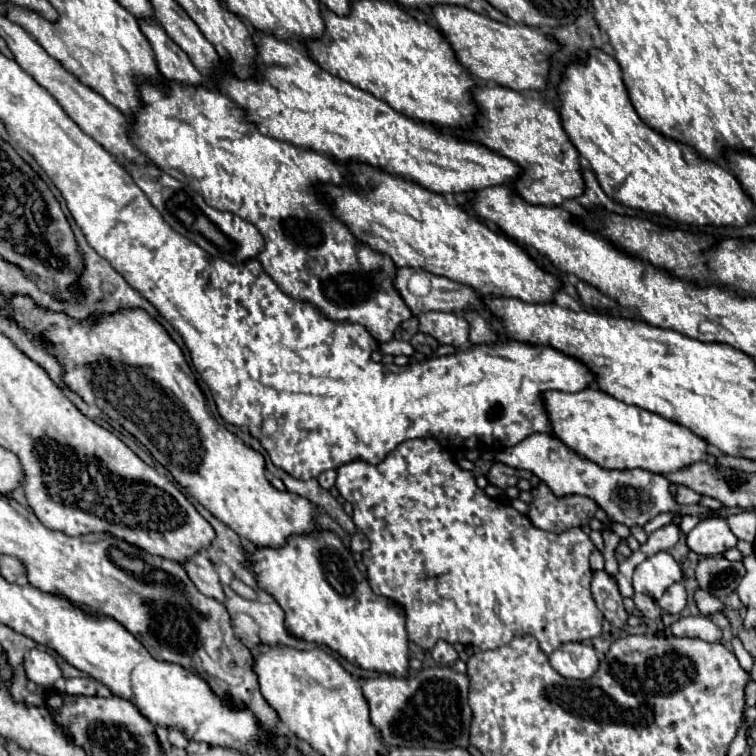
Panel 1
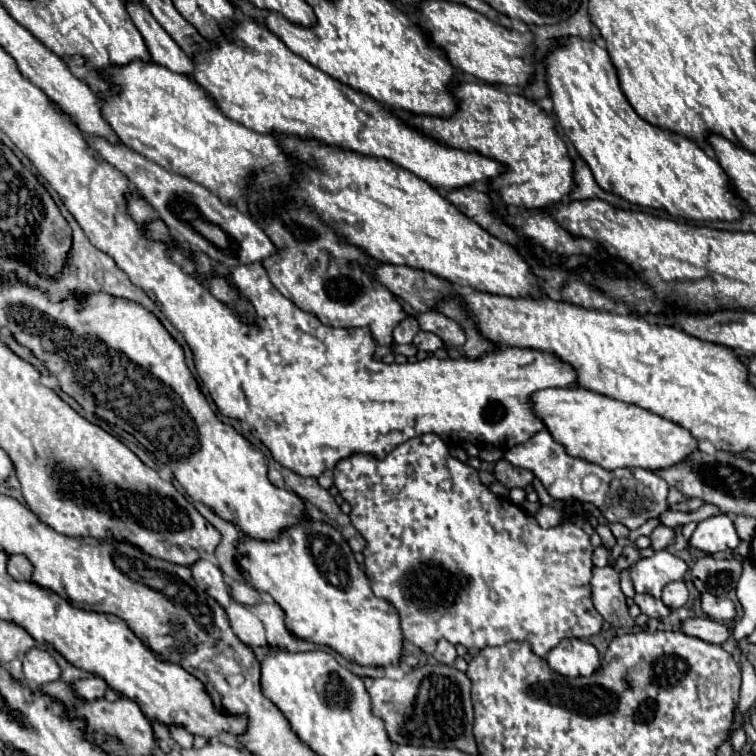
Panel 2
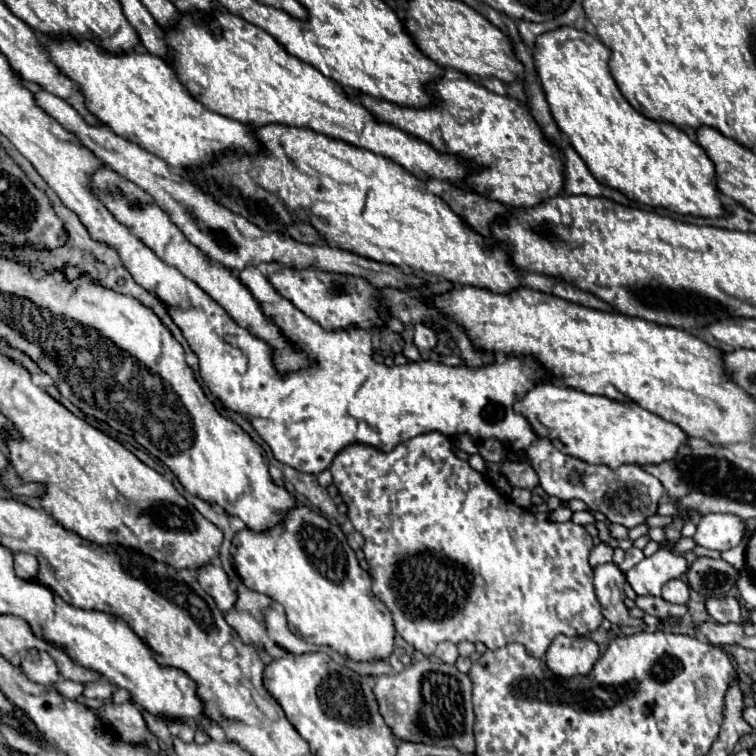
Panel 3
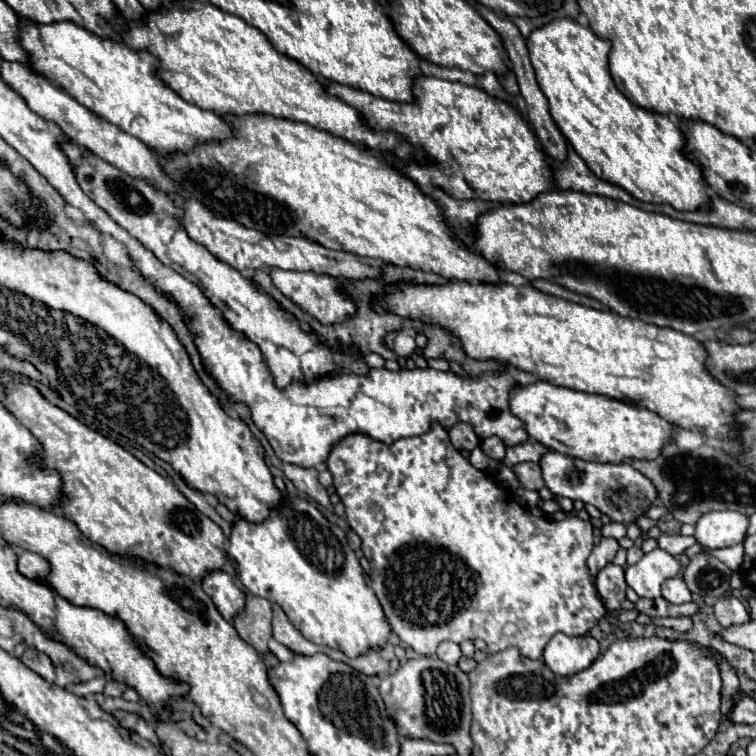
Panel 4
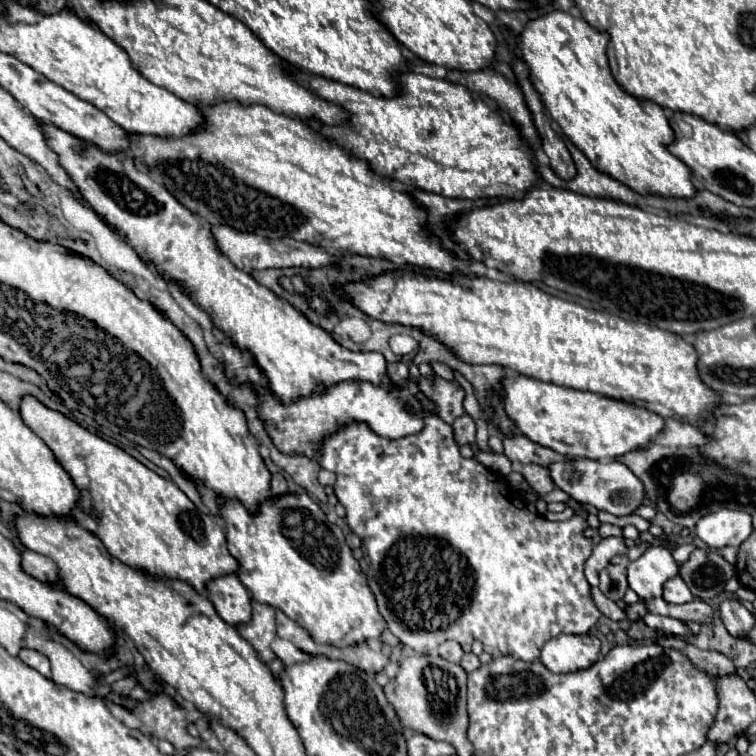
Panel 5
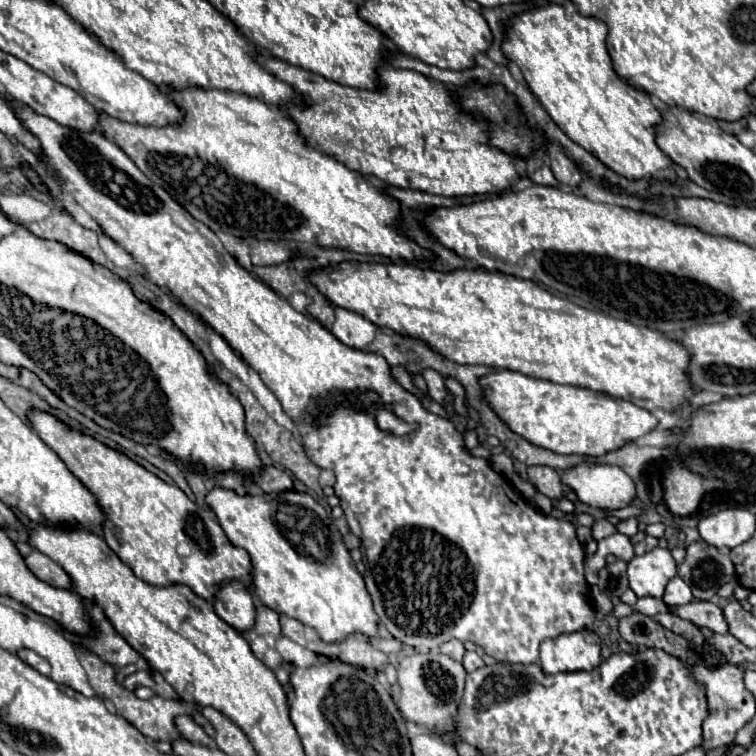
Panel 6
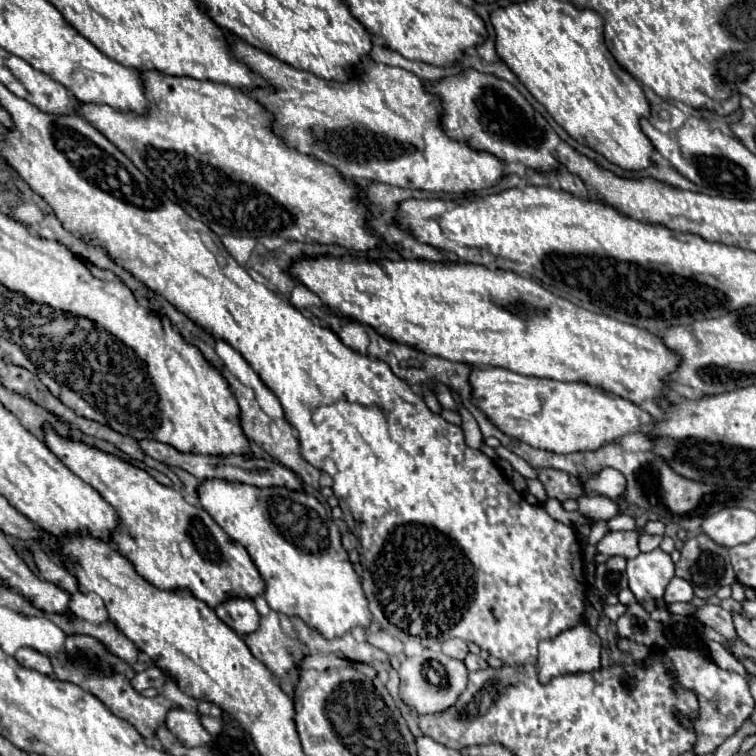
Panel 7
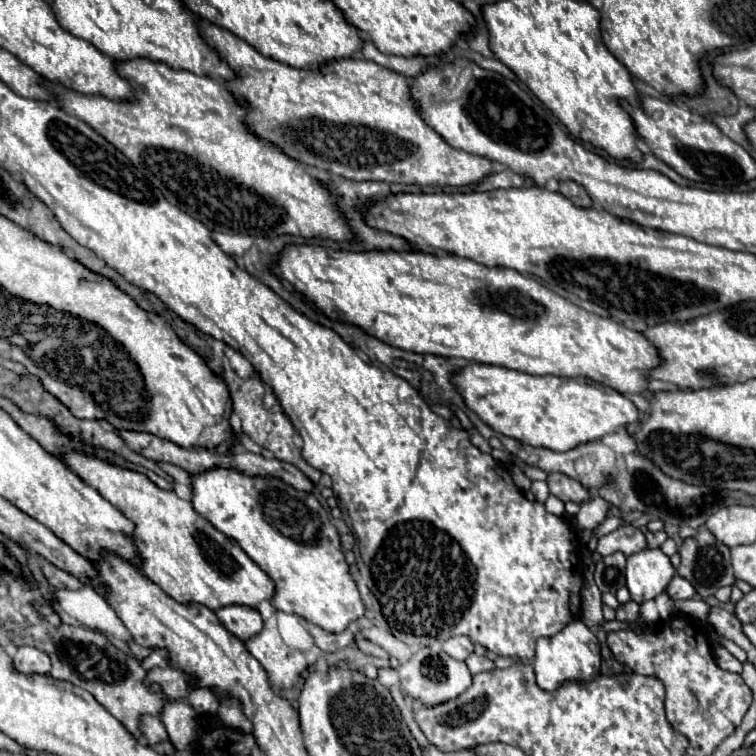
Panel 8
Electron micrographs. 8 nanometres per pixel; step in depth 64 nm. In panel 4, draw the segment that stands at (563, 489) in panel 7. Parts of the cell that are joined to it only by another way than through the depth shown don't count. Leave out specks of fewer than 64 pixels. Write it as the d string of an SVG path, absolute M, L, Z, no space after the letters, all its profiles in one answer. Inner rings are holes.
M524 462L524 464L516 464L514 466L514 472L520 480L520 484L528 490L542 490L546 484L544 484L544 478L540 476L540 466L538 464L532 464L532 462Z

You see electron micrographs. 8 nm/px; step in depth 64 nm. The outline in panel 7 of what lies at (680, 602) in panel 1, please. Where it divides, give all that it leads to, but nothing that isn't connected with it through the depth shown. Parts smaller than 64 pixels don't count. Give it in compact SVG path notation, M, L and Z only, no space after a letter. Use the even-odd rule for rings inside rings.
M674 576L670 580L666 592L664 592L664 600L668 604L672 604L672 602L692 602L694 600L694 590L686 580Z

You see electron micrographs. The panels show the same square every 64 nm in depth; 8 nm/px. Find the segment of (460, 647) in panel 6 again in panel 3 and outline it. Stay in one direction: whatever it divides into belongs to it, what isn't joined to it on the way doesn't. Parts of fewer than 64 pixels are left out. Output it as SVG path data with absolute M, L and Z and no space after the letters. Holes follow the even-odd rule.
M440 642L438 648L436 648L436 656L438 656L442 662L454 664L456 658L458 658L458 648L456 648L456 644L452 644L452 642Z

